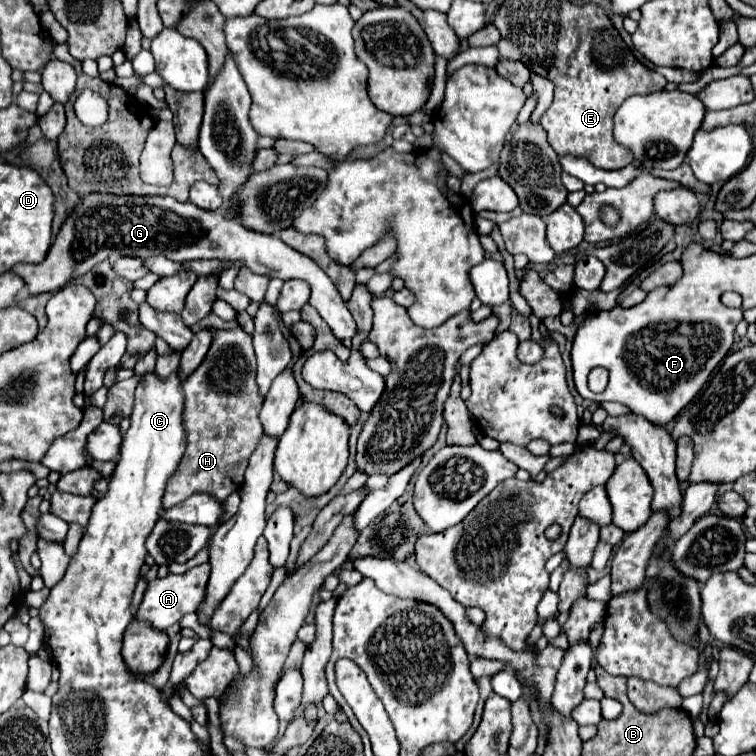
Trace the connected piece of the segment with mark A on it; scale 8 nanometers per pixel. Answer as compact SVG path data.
M203 563L203 565L193 567L191 571L187 571L183 575L169 573L165 579L151 581L147 585L143 601L141 601L141 605L139 605L137 613L135 613L135 619L151 623L151 627L159 629L159 631L165 631L171 625L179 623L179 619L185 613L193 613L199 607L199 603L203 601L203 589L205 589L205 585L209 581L209 573L211 573L211 567L207 563Z

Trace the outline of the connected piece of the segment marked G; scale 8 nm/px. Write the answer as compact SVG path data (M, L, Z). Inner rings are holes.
M89 193L73 207L65 223L61 225L47 257L35 265L15 265L17 273L27 285L31 295L45 291L57 291L71 279L77 279L91 271L103 259L115 257L141 257L149 259L165 255L171 261L187 263L195 259L219 259L241 261L257 275L279 279L303 279L311 287L309 305L317 309L321 319L331 327L337 339L351 339L355 335L355 321L339 297L333 281L323 269L303 253L297 253L285 245L279 237L255 233L233 219L225 219L219 211L205 211L193 203L179 203L173 197L149 197L149 195L113 195L113 193Z

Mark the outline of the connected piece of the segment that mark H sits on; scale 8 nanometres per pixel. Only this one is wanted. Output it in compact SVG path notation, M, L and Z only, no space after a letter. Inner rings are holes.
M209 327L197 331L191 339L191 345L183 349L179 373L181 377L187 377L191 373L183 381L187 451L175 477L167 483L163 509L179 505L179 501L187 499L193 493L209 493L217 501L225 501L235 489L243 485L247 459L255 451L255 445L263 435L263 427L259 421L263 397L259 397L259 389L255 385L253 343L251 335L245 333L241 327L235 327L231 331L217 329L215 335Z

